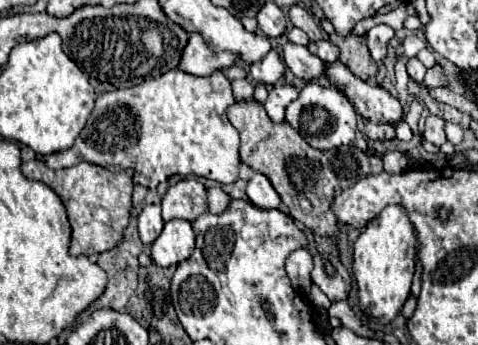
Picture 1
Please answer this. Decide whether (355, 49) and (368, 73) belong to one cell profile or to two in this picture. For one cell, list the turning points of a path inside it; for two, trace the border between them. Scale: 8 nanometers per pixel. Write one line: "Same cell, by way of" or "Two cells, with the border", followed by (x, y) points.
Same cell, by way of (362, 60)

